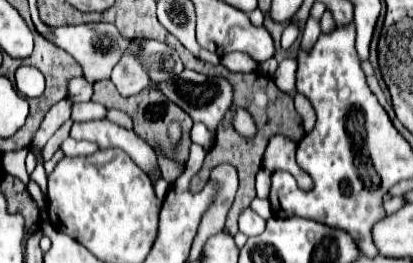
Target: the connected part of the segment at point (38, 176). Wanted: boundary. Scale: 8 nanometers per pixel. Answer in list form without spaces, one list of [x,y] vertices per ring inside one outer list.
[[[31,150],[33,154],[37,157],[37,166],[35,170],[30,174],[30,179],[34,180],[41,188],[44,198],[47,198],[47,174],[45,173],[45,169],[43,166],[44,160],[42,158],[42,152],[38,152],[36,150]]]

